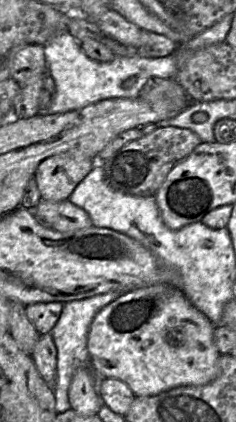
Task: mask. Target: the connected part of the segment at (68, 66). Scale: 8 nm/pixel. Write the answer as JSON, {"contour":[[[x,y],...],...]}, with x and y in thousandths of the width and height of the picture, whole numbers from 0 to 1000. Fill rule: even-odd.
{"contour":[[[271,73],[225,88],[186,107],[191,140],[199,147],[199,173],[225,182],[237,199],[237,216],[220,225],[212,251],[191,263],[165,263],[169,273],[246,270],[305,261],[343,258],[377,246],[462,232],[581,232],[619,194],[644,182],[737,185],[754,168],[746,154],[746,130],[703,135],[597,135],[581,126],[530,133],[492,133],[462,147],[424,147],[377,137],[339,109],[339,100],[288,73]],[[551,185],[576,190],[555,206],[525,206],[521,197]]]}

